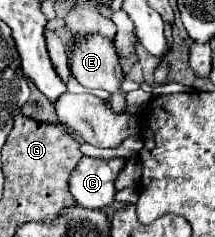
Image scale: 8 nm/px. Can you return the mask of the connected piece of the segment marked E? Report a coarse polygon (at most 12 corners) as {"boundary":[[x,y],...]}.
{"boundary":[[111,39],[69,43],[71,75],[87,89],[117,91],[123,79]]}

